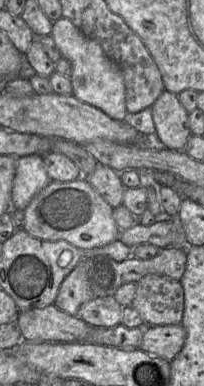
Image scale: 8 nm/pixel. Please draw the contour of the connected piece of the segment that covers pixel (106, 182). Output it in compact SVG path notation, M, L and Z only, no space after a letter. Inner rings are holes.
M99 165L86 180L112 208L123 205L125 187L120 173L110 167Z

